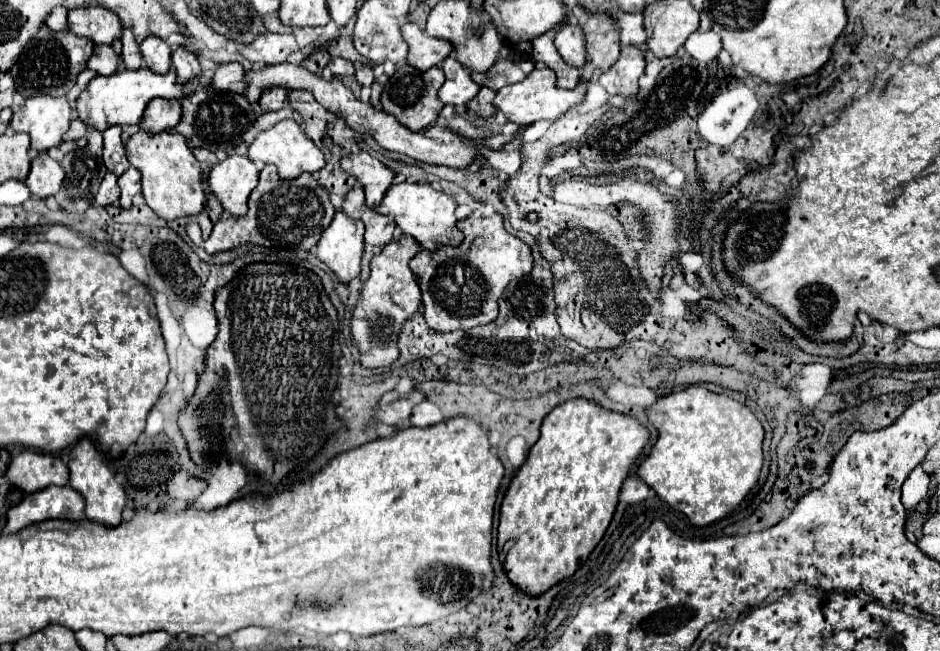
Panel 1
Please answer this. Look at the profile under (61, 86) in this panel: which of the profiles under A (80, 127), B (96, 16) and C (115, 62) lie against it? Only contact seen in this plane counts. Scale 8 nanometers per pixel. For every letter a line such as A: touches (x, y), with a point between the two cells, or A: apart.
A: apart
B: touches (81, 36)
C: touches (90, 56)

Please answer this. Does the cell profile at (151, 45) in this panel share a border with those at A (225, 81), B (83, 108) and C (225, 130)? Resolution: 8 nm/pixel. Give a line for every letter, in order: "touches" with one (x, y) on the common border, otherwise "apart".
A: apart
B: touches (156, 72)
C: apart

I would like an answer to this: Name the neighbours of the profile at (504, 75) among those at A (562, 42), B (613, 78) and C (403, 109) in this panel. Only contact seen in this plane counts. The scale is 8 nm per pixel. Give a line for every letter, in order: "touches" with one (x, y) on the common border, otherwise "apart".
A: apart
B: apart
C: apart

